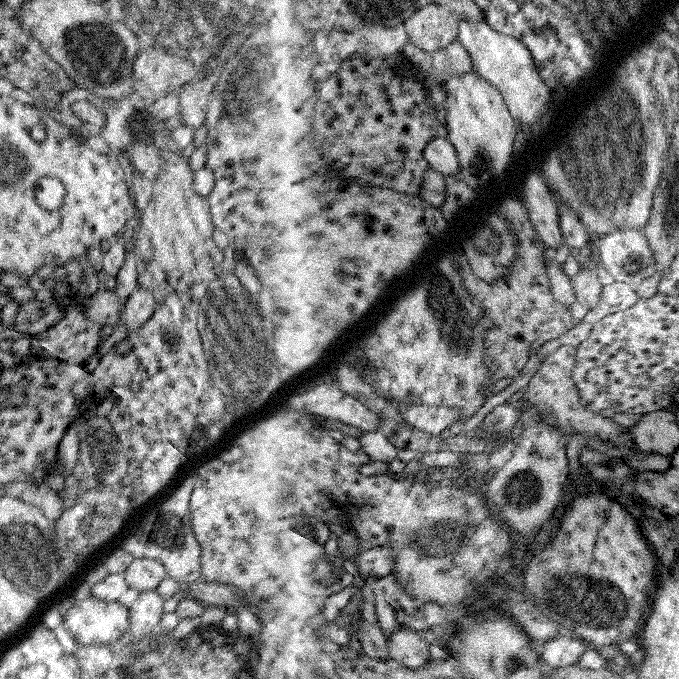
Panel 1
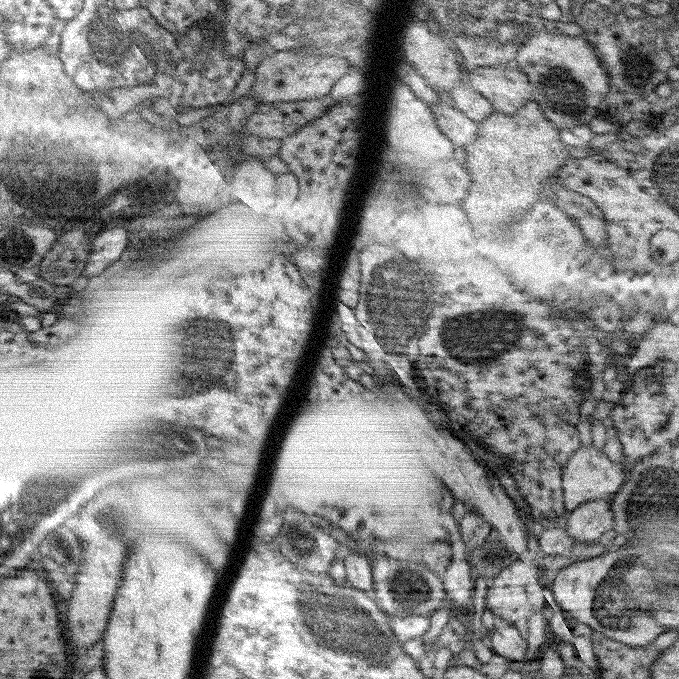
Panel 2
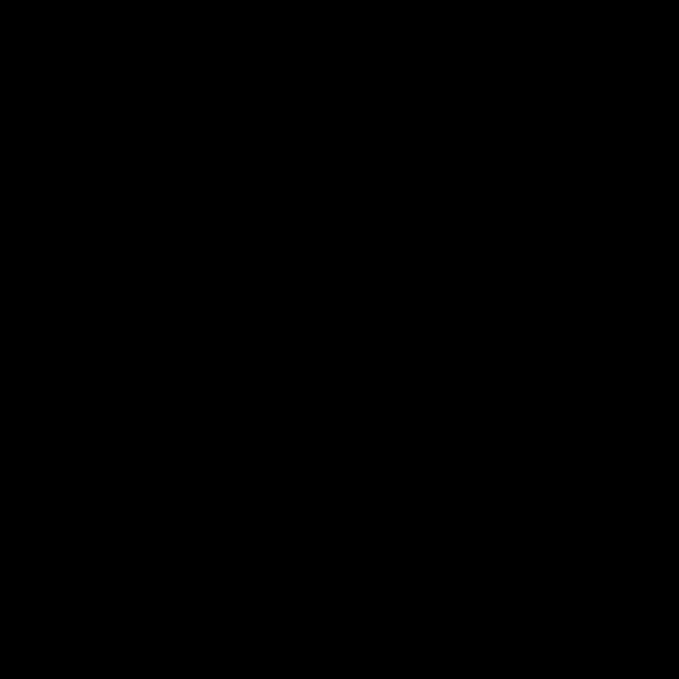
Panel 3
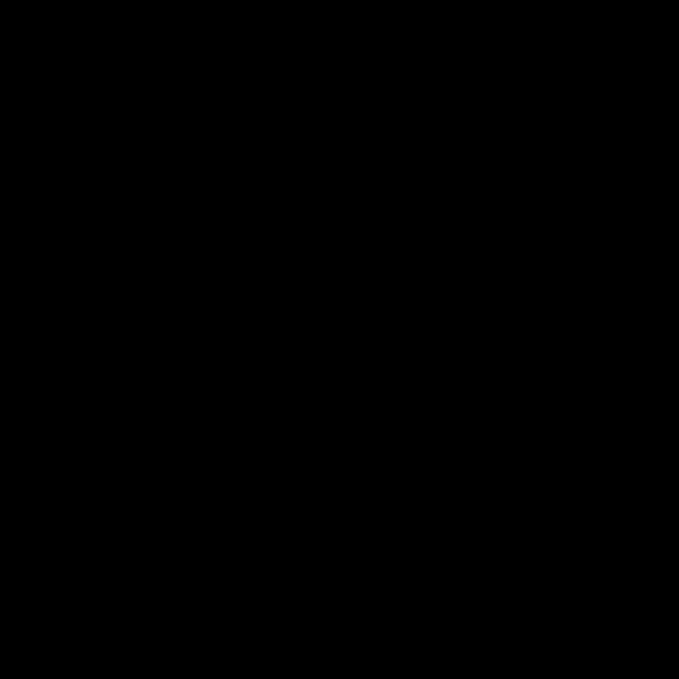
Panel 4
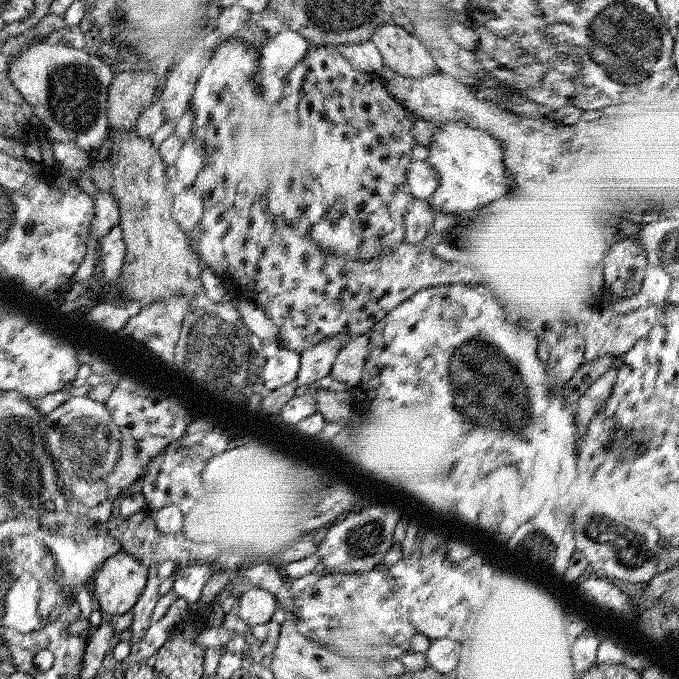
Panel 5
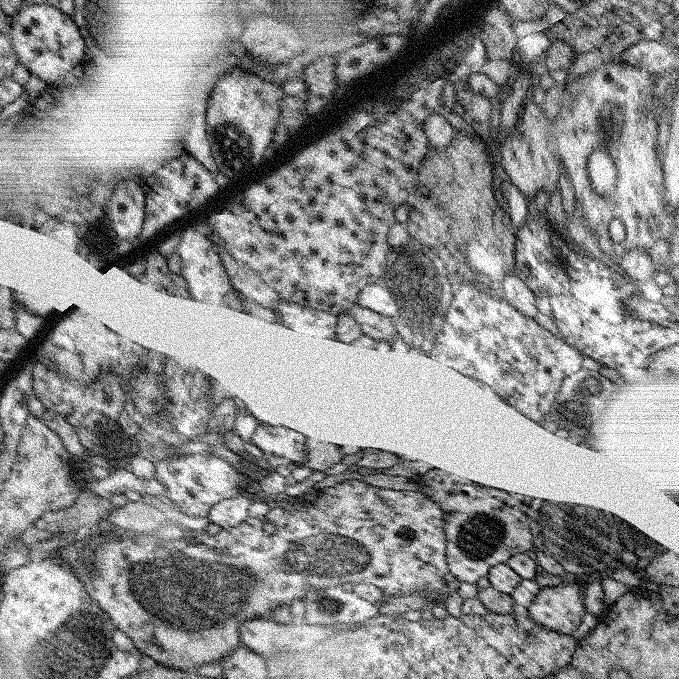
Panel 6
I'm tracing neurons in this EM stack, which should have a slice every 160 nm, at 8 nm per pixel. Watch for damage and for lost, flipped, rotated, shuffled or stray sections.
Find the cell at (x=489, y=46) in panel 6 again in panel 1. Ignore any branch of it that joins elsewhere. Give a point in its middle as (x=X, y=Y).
(x=194, y=103)

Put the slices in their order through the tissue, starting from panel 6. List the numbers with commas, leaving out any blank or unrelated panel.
6, 1, 5, 2

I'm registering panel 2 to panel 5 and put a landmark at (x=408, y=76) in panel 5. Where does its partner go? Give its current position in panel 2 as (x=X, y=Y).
(x=298, y=103)

